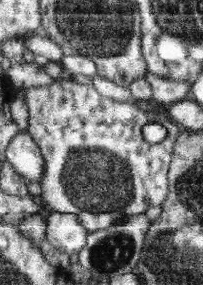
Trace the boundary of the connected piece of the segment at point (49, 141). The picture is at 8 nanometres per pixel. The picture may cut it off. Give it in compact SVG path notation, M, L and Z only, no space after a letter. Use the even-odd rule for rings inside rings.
M60 79L56 83L50 86L42 86L40 88L32 87L28 90L20 89L26 98L26 105L29 110L28 128L26 129L30 135L34 138L34 141L40 146L44 158L46 158L46 174L45 179L40 183L42 194L40 196L41 202L45 203L49 209L54 209L58 213L71 213L77 215L80 218L80 222L88 228L88 233L94 233L100 229L110 229L112 225L120 225L124 223L124 219L128 217L134 217L134 215L140 215L140 213L148 212L150 208L156 207L156 205L163 205L164 201L168 199L168 193L170 193L170 175L171 166L173 165L172 159L174 159L175 145L180 132L183 130L176 122L168 116L166 119L164 111L159 111L160 119L156 115L155 111L152 113L146 113L140 109L140 105L135 103L118 103L114 99L108 99L104 95L100 95L94 85L92 84L80 84L75 83L70 79ZM148 123L160 123L160 125L166 125L168 134L166 139L162 143L152 144L146 140L144 136L144 127Z

